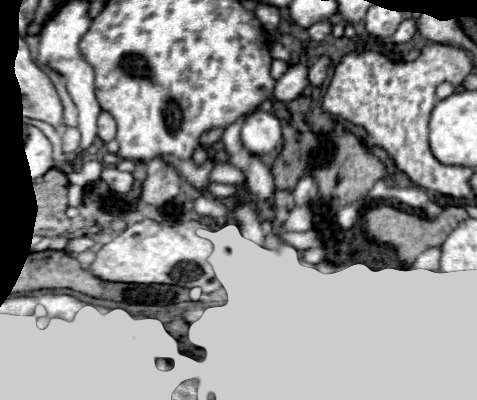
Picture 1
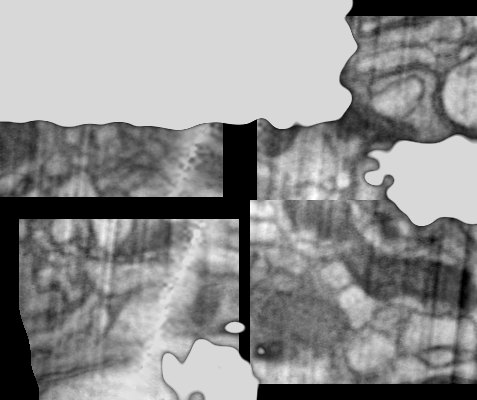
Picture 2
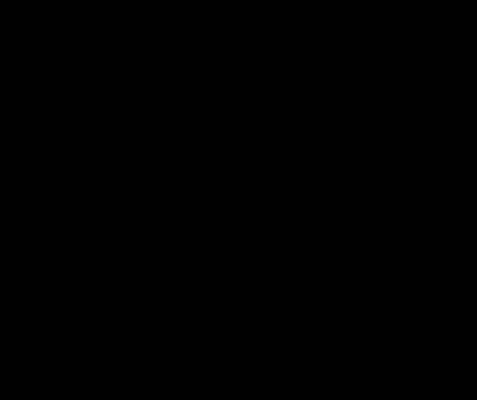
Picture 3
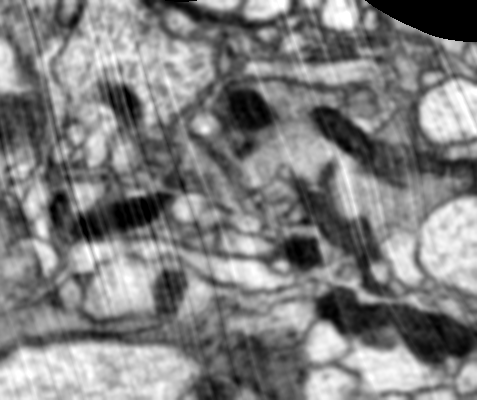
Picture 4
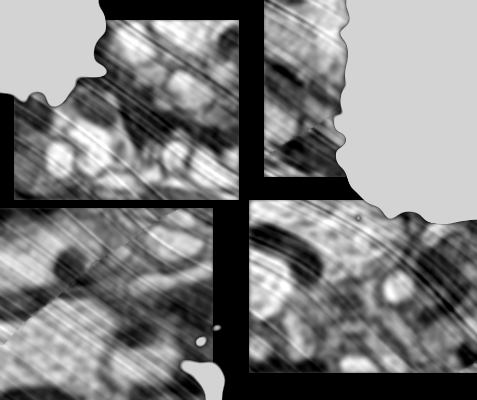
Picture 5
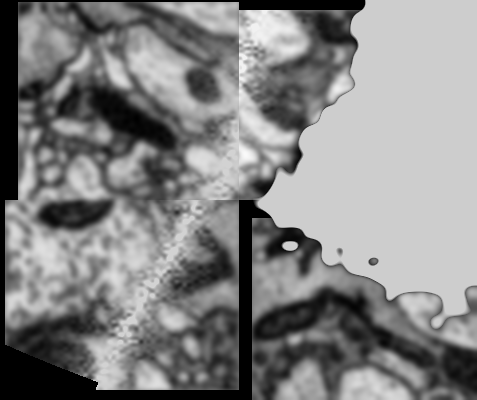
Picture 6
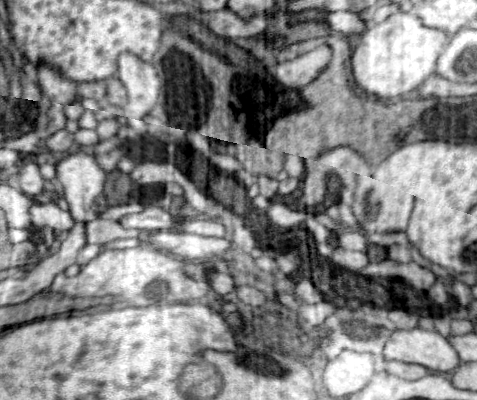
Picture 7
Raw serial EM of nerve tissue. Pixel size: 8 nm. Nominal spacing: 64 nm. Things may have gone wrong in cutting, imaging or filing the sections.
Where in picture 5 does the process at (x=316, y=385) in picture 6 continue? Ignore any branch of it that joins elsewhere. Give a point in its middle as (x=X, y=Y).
(x=324, y=30)

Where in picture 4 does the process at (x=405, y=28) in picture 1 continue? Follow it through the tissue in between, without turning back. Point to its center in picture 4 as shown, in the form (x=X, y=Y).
(x=370, y=19)

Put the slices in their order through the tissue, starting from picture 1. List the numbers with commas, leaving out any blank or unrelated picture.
1, 5, 6, 4, 2, 7

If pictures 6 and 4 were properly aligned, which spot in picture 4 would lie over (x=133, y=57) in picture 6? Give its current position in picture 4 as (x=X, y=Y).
(x=98, y=279)

